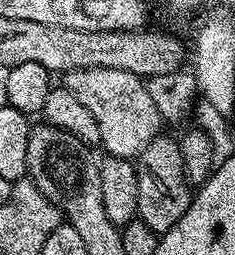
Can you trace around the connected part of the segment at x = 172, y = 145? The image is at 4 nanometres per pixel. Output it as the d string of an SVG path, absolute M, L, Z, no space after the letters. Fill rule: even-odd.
M162 133L156 139L152 139L145 152L139 157L143 170L139 175L137 214L147 227L158 235L169 232L171 226L183 217L192 203L193 196L192 188L185 178L179 142L176 138L168 139L167 135ZM143 166L145 166L145 171Z

